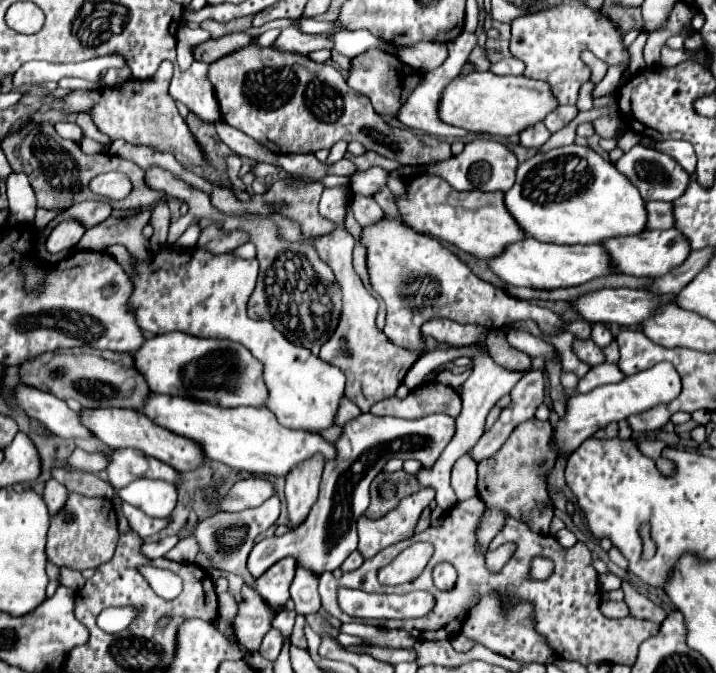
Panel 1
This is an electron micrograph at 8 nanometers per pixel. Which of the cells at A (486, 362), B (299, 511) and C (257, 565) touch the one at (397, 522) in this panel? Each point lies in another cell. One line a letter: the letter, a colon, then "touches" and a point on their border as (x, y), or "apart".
A: touches (431, 488)
B: apart
C: touches (356, 530)

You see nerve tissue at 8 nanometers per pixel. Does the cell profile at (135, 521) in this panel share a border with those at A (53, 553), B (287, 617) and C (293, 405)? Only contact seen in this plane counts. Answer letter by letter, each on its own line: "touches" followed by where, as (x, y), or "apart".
A: touches (113, 505)
B: apart
C: apart

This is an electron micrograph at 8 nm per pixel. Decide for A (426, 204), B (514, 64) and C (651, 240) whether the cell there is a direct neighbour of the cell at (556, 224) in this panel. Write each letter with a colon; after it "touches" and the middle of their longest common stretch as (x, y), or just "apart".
A: touches (512, 216)
B: apart
C: touches (624, 236)

